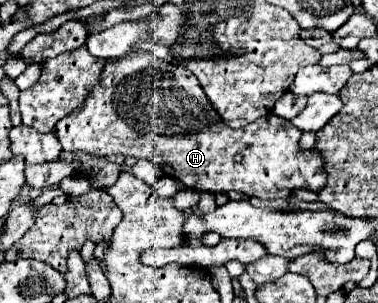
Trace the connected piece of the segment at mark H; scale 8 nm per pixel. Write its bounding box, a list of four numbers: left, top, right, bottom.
[55,51,327,199]

